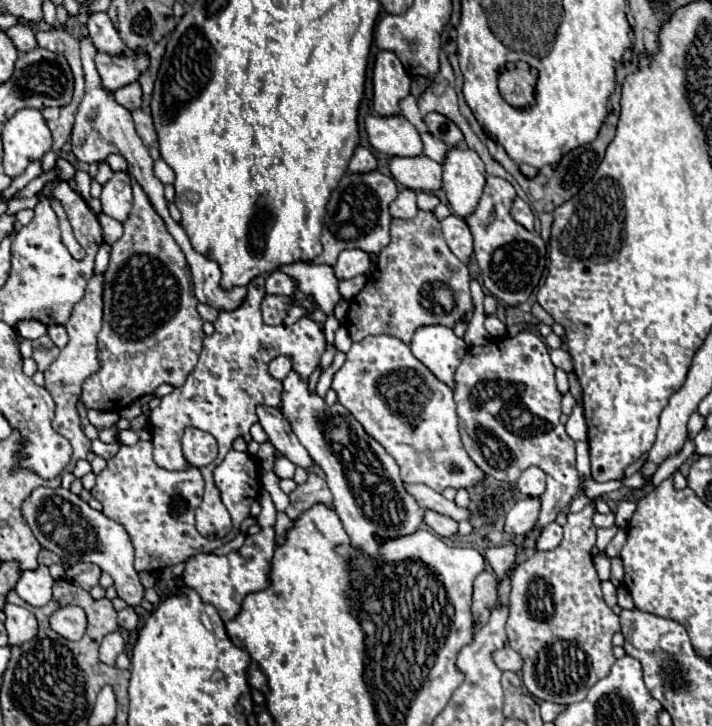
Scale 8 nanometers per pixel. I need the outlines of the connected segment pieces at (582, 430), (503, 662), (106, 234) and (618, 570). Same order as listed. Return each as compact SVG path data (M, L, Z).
M575 404L575 406L573 406L573 412L571 412L565 428L567 428L567 434L569 434L573 440L587 440L587 426L585 426L583 406L581 406L581 404Z
M503 648L503 650L497 650L493 654L493 660L495 664L501 668L501 670L511 670L511 672L521 672L523 668L523 660L521 656L513 650L513 648Z
M99 214L99 222L101 222L101 228L103 228L103 240L107 244L115 244L123 234L121 222L111 218L111 216L107 216L107 214Z
M611 558L611 578L609 578L615 586L623 584L623 564L619 558Z

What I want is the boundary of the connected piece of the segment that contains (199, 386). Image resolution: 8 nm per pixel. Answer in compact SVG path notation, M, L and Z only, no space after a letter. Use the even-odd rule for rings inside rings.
M257 276L247 284L247 296L235 310L221 312L215 322L215 332L205 336L203 350L199 354L199 362L193 372L187 376L181 388L175 388L171 394L163 396L161 404L151 410L151 434L153 434L153 458L165 470L187 470L189 462L183 456L181 438L185 428L199 428L217 438L219 456L205 468L201 474L205 481L203 502L195 512L197 530L201 536L215 540L225 538L231 530L231 518L227 508L221 504L219 490L213 482L213 468L221 464L225 454L231 450L231 442L237 436L243 436L247 442L251 440L249 428L257 422L255 406L267 404L273 408L281 408L281 382L273 380L267 372L267 364L279 354L293 356L293 368L307 378L313 368L319 364L319 358L325 350L325 336L321 324L311 318L301 318L291 326L271 328L261 320L261 300L265 296L265 278Z

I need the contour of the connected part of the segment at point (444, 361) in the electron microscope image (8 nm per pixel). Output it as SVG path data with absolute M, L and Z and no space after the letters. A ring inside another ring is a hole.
M423 326L415 332L409 348L437 380L455 390L455 370L467 352L463 338L445 326Z

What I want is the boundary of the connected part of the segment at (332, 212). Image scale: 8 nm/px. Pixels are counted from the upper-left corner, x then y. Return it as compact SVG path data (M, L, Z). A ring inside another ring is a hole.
M377 170L373 172L363 172L363 174L353 174L345 172L339 186L331 192L329 202L327 202L327 214L325 214L325 224L323 224L323 252L311 260L311 264L329 264L335 266L339 252L347 248L361 248L365 252L381 252L389 240L389 204L397 198L399 190L397 184L391 176L381 174Z

